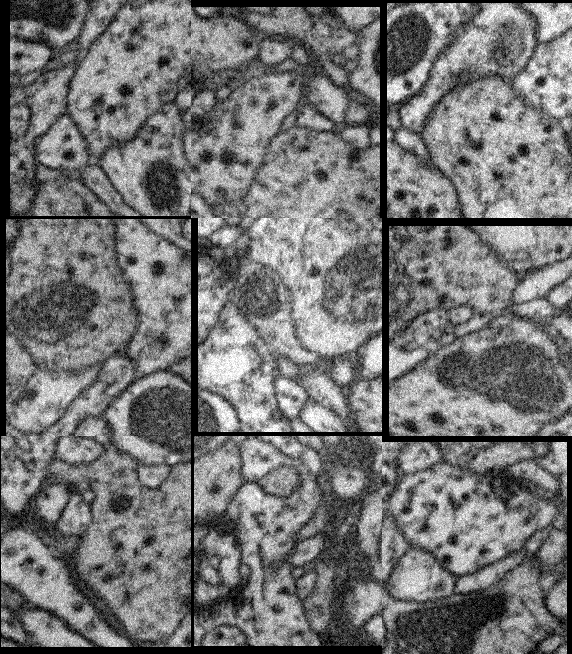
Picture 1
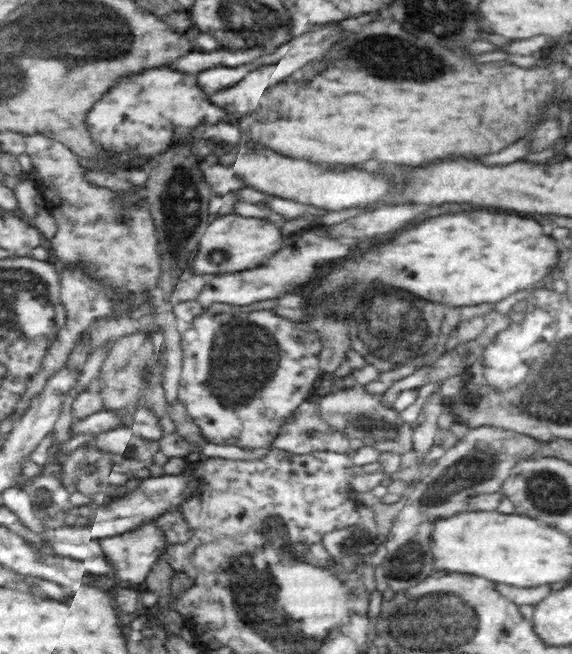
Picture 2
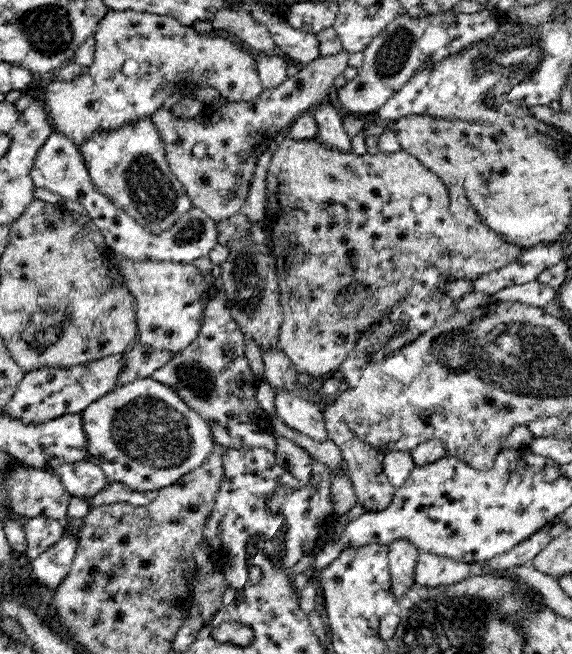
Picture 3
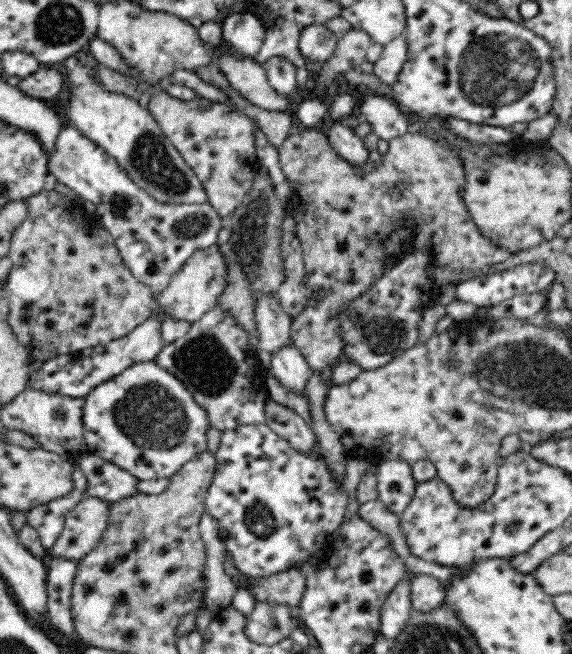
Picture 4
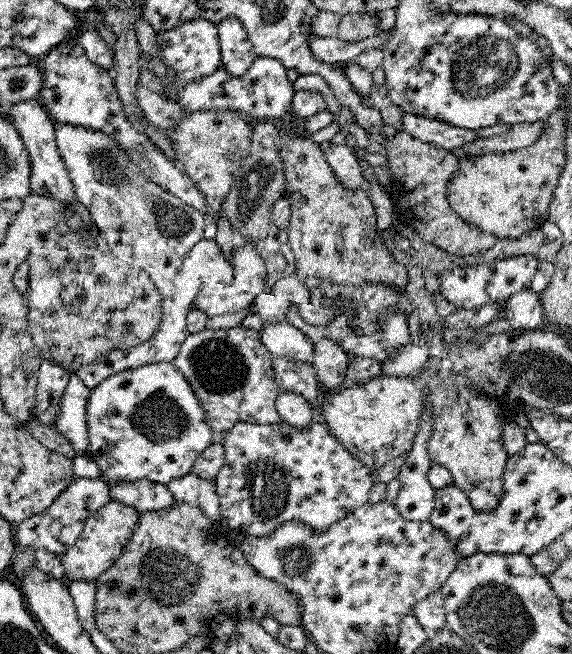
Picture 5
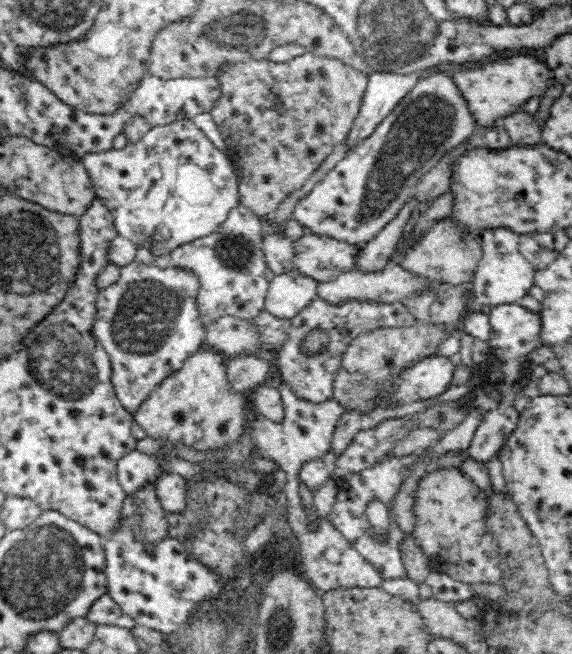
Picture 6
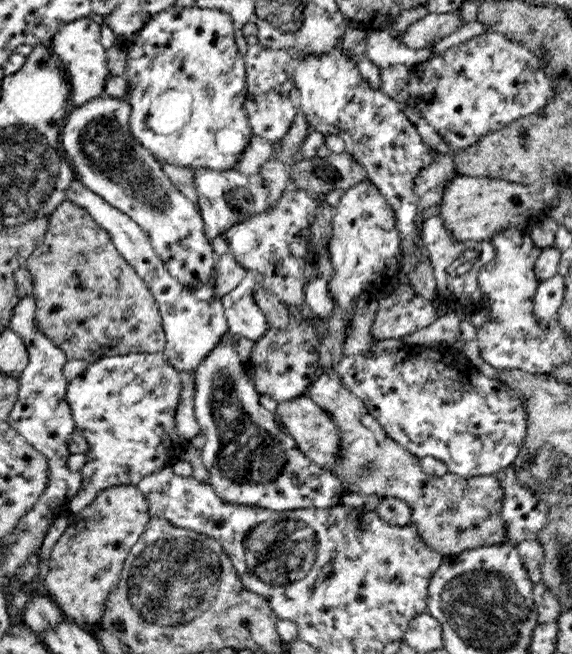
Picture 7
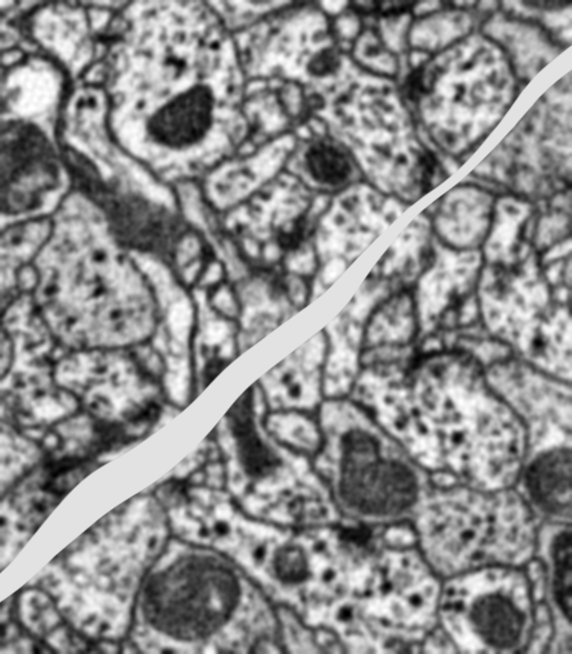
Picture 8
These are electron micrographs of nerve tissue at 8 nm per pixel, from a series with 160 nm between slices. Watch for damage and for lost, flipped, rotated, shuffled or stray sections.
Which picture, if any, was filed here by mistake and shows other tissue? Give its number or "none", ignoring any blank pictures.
2

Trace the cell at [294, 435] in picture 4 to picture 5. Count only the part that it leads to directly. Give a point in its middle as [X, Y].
[293, 409]

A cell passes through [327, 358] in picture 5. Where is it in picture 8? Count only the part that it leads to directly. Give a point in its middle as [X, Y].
[457, 529]

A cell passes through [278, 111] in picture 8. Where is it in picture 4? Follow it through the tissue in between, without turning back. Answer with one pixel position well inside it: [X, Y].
[280, 73]

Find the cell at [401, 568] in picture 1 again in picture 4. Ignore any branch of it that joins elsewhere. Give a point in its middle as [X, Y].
[427, 593]

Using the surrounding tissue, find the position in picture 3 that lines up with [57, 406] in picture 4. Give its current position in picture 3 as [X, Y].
[50, 418]

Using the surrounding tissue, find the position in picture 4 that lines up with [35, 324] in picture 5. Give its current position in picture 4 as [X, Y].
[22, 320]

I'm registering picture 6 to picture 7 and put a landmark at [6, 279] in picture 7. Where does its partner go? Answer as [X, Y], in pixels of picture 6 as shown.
[284, 43]

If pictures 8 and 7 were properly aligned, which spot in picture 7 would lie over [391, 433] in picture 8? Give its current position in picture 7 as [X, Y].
[379, 420]

